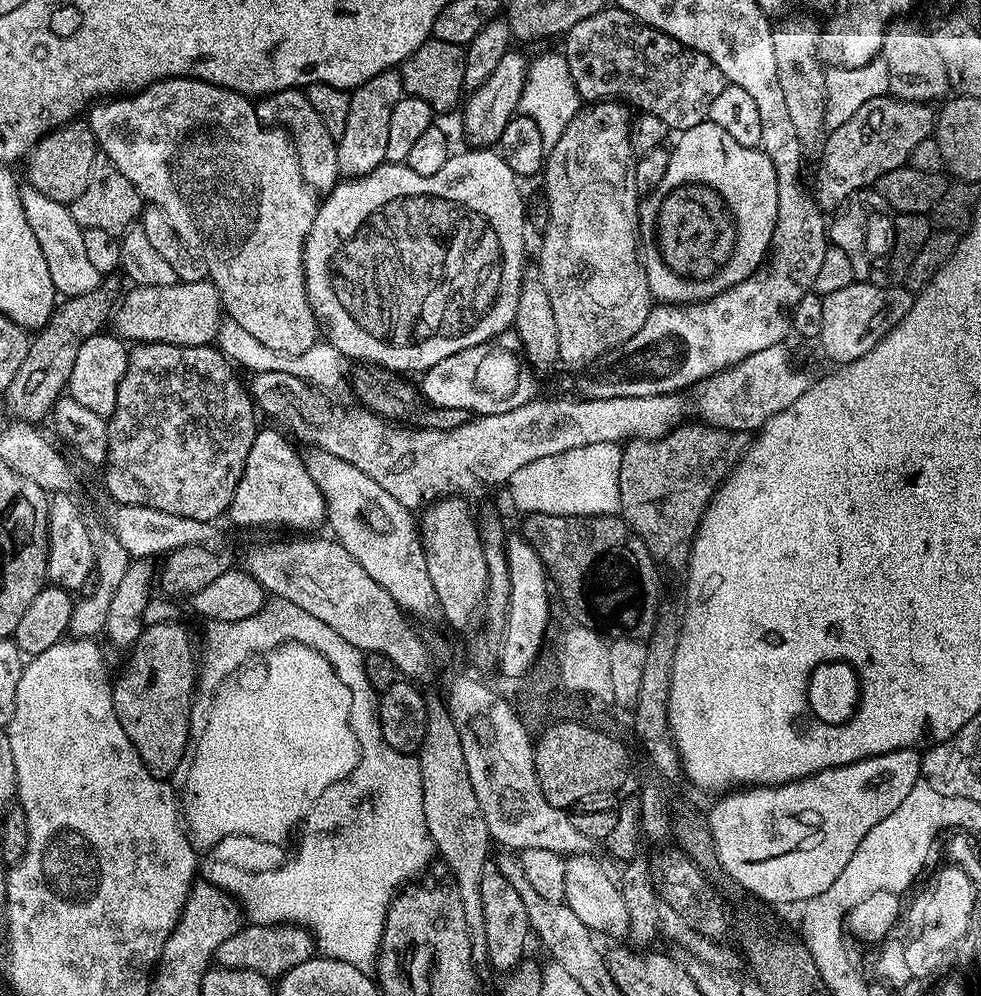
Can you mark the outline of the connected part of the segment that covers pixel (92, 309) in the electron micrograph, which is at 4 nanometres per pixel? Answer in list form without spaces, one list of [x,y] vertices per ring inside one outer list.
[[[116,278],[105,279],[102,286],[90,294],[61,299],[53,310],[52,317],[29,339],[26,358],[18,369],[18,374],[14,374],[14,382],[2,389],[3,407],[9,416],[34,425],[51,417],[52,407],[65,395],[70,370],[74,370],[74,361],[82,342],[101,331],[107,318],[109,321],[110,309],[114,304],[112,295],[121,291],[119,282],[112,279]]]

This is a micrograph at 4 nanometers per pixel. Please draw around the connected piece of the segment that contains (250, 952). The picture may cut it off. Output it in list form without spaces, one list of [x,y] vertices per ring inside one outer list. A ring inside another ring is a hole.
[[[254,924],[242,926],[222,942],[214,957],[221,968],[245,968],[269,978],[279,978],[286,970],[302,966],[314,955],[314,937],[307,928],[298,924]]]

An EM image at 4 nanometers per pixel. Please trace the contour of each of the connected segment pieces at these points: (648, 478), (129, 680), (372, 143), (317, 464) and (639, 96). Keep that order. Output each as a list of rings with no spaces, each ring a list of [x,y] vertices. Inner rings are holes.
[[[688,422],[683,426],[675,428],[669,436],[663,436],[660,440],[630,440],[623,445],[621,454],[621,468],[618,474],[618,484],[624,484],[624,496],[628,496],[628,488],[652,488],[652,496],[684,496],[684,504],[688,504],[688,508],[692,508],[692,512],[704,512],[708,508],[708,503],[712,501],[712,496],[716,493],[716,489],[723,484],[726,477],[732,472],[733,468],[740,463],[742,455],[742,444],[740,448],[741,437],[737,433],[719,428],[713,428],[703,422]]]
[[[177,622],[150,624],[143,629],[134,645],[130,648],[132,657],[112,690],[114,710],[118,714],[118,722],[122,722],[122,730],[126,730],[126,738],[134,742],[138,754],[149,766],[169,764],[175,766],[183,762],[183,754],[187,748],[188,723],[192,701],[196,696],[198,675],[198,644],[192,641],[188,628]]]
[[[389,70],[382,74],[374,74],[365,84],[360,84],[350,95],[350,114],[346,118],[346,130],[336,141],[338,150],[338,170],[341,177],[355,178],[370,174],[376,167],[386,161],[386,141],[390,130],[390,113],[394,106],[405,95],[404,83],[400,81],[400,73],[396,70]]]
[[[313,447],[309,452],[312,453],[307,453],[306,463],[310,470],[310,478],[314,478],[326,502],[326,524],[327,527],[332,527],[331,535],[346,550],[346,554],[350,554],[350,558],[354,558],[354,562],[358,562],[358,566],[362,566],[362,570],[366,570],[370,578],[374,578],[374,582],[378,582],[378,586],[382,586],[382,590],[386,590],[386,594],[394,598],[394,602],[404,613],[435,613],[438,605],[430,574],[426,570],[426,554],[418,531],[417,517],[393,495],[382,490],[378,482],[370,478],[370,474],[363,473],[350,462],[343,461],[342,458],[324,452],[318,447]]]
[[[605,6],[600,9],[598,14],[594,14],[590,18],[582,18],[582,22],[578,22],[578,26],[574,26],[569,32],[564,33],[562,43],[564,43],[564,48],[562,47],[562,55],[566,58],[566,66],[570,68],[570,78],[574,80],[574,86],[578,90],[581,101],[627,102],[633,109],[635,109],[634,107],[640,108],[636,110],[649,116],[653,116],[654,118],[658,118],[669,128],[669,130],[675,130],[677,133],[685,132],[690,126],[698,126],[702,121],[708,119],[710,102],[714,102],[714,98],[718,98],[718,94],[722,94],[722,90],[726,83],[722,70],[718,70],[718,66],[714,66],[714,62],[710,62],[710,58],[706,58],[706,54],[702,54],[698,50],[694,50],[690,46],[678,42],[672,36],[662,34],[656,28],[651,28],[649,24],[643,24],[638,18],[626,14],[622,9],[615,6]]]

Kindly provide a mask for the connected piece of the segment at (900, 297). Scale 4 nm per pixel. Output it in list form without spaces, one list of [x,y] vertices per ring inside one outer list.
[[[853,282],[842,290],[834,290],[834,294],[824,297],[822,302],[822,334],[818,341],[818,347],[833,360],[833,365],[849,364],[862,354],[870,354],[874,346],[910,310],[914,296],[907,288],[879,288],[876,284],[864,284],[868,282]]]

